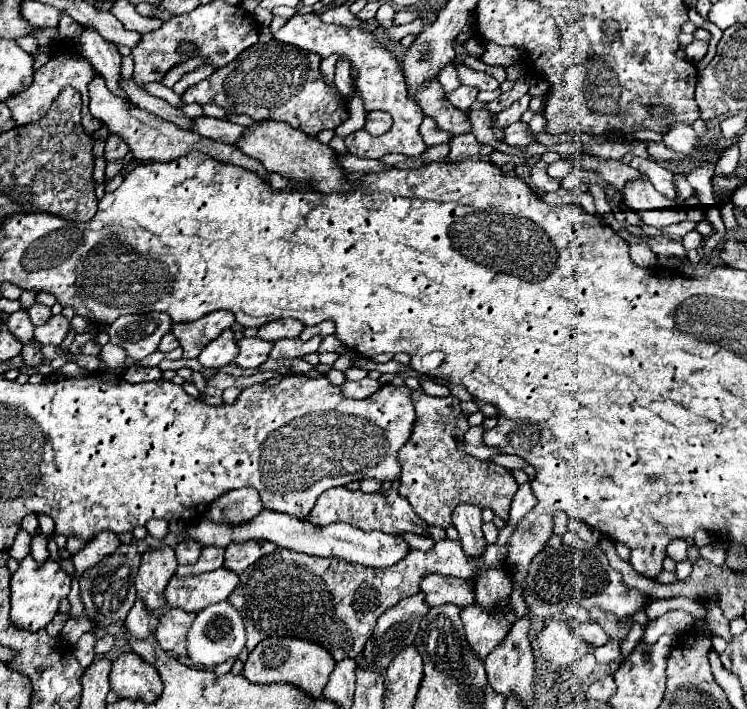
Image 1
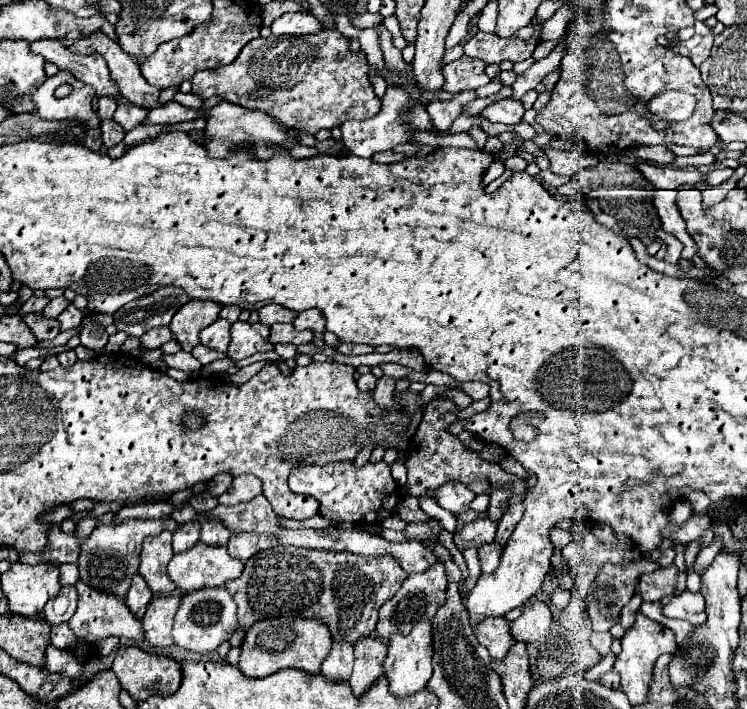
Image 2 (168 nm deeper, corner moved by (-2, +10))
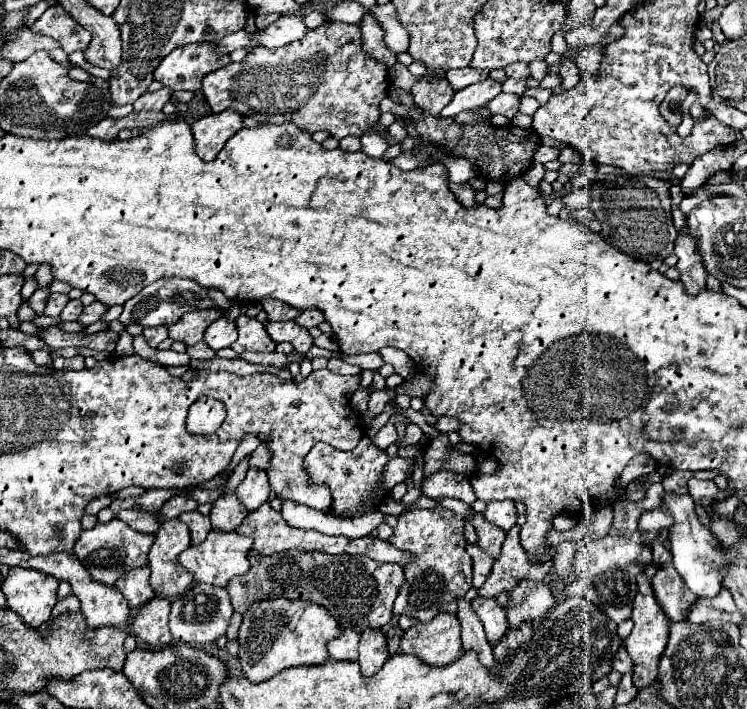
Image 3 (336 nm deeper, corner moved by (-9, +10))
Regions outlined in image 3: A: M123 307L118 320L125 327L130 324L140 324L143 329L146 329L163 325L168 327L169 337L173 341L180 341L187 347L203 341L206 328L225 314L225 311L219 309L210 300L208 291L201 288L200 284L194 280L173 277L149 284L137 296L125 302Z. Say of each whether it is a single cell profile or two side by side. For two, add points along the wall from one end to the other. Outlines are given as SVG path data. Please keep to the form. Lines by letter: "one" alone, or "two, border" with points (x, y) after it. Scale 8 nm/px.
A: two, border (216, 306), (187, 311), (169, 327)

